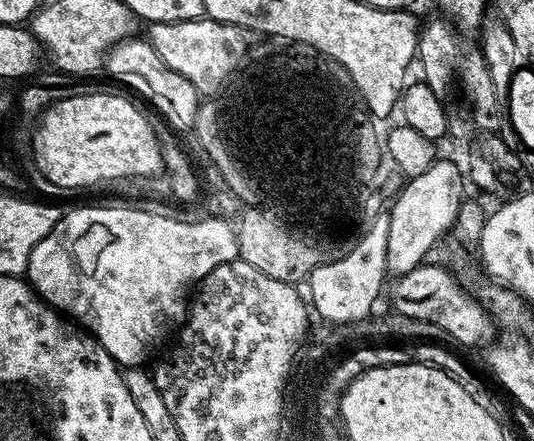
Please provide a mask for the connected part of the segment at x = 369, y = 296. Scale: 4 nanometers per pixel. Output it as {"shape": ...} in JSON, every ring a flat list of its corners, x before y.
{"shape":[[381,213,368,223,364,236,353,242,338,261,321,263,314,268,306,280,308,291,312,294,311,306,324,319,329,319,332,325,356,323,367,319,373,314,372,306,376,298,381,297,386,287,384,275,389,272,386,265,386,237,390,229,387,214]]}

